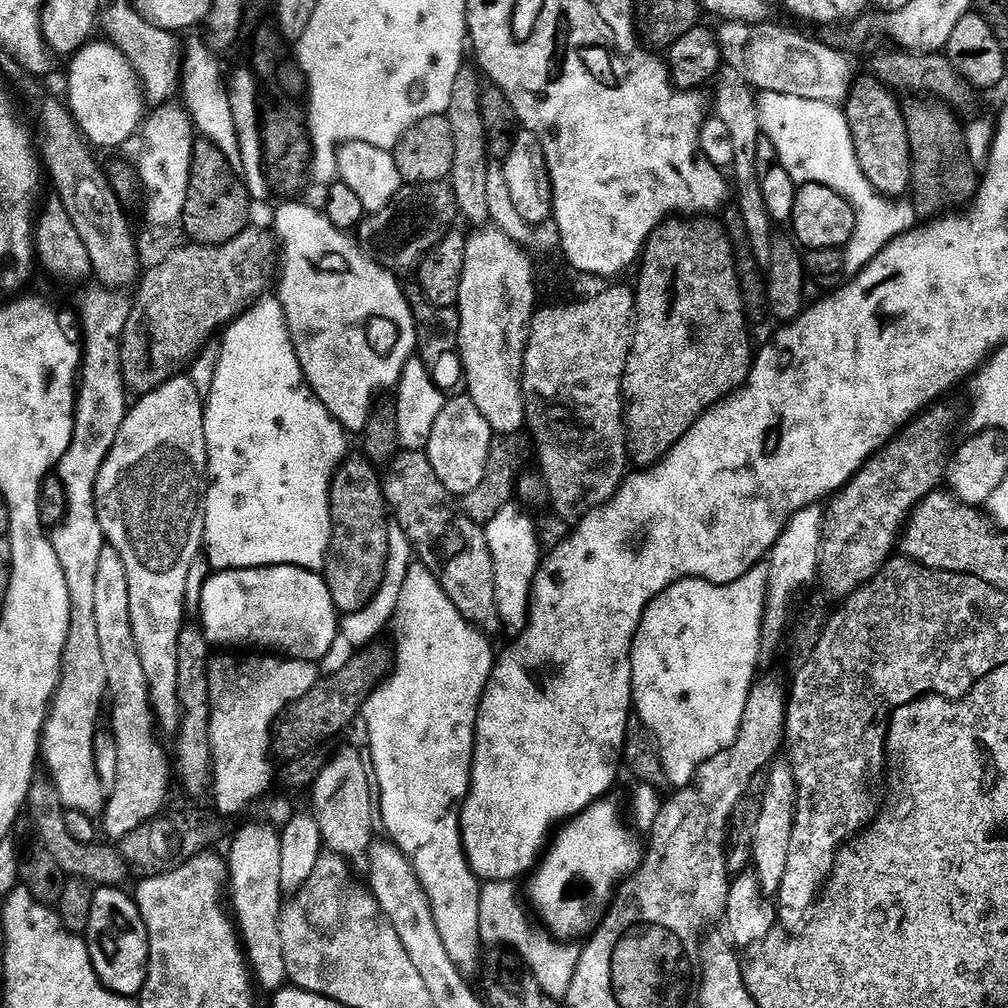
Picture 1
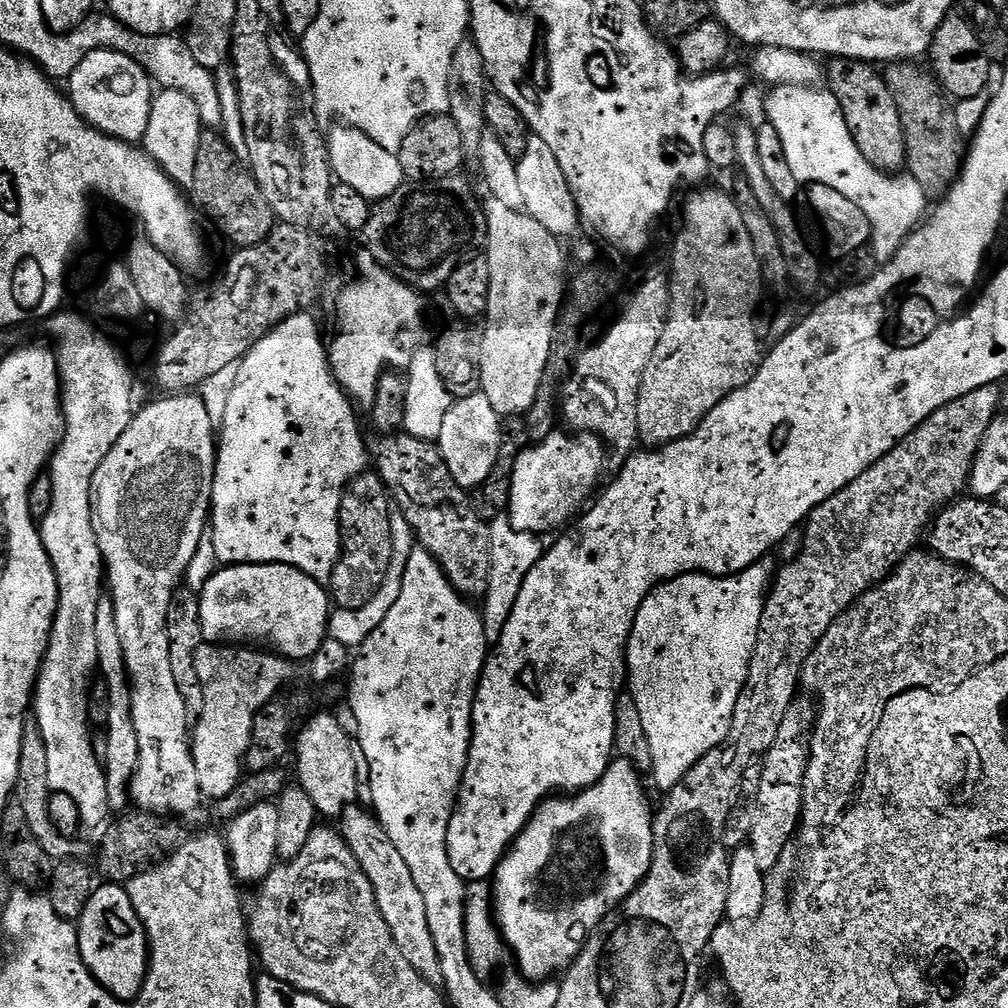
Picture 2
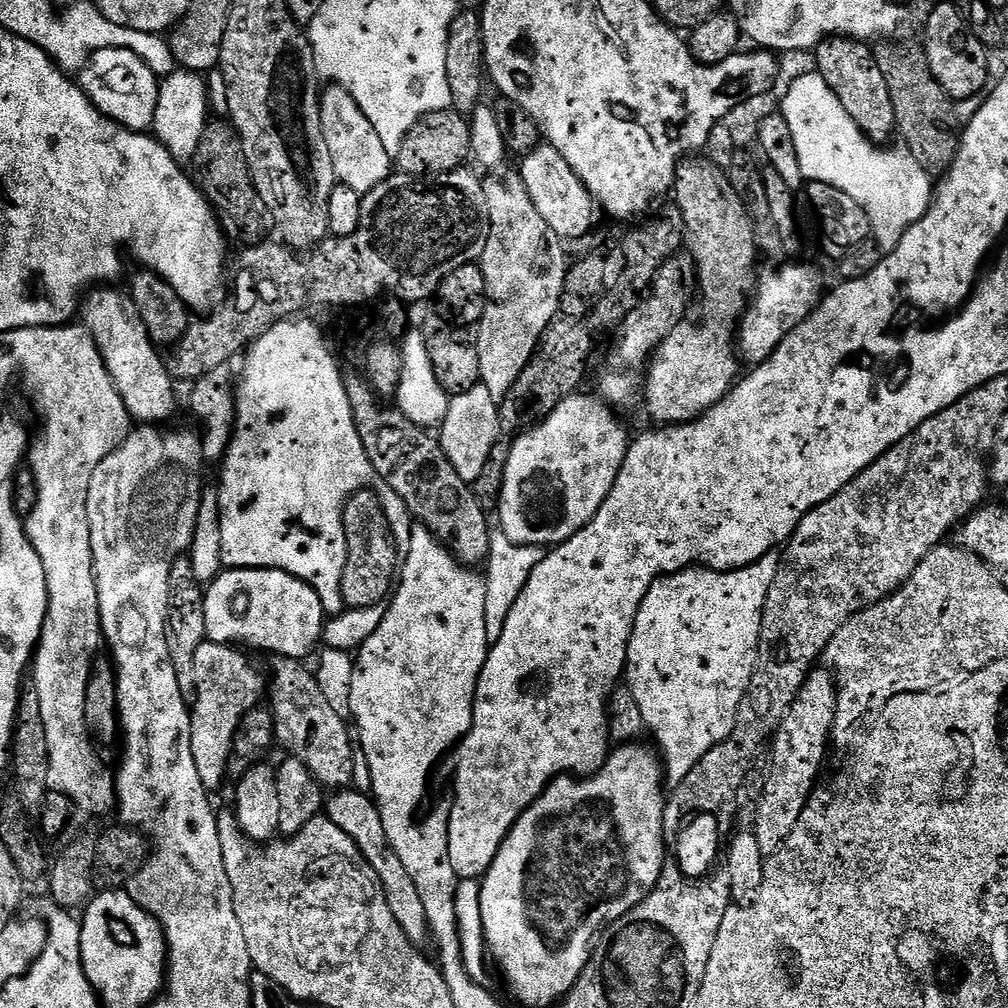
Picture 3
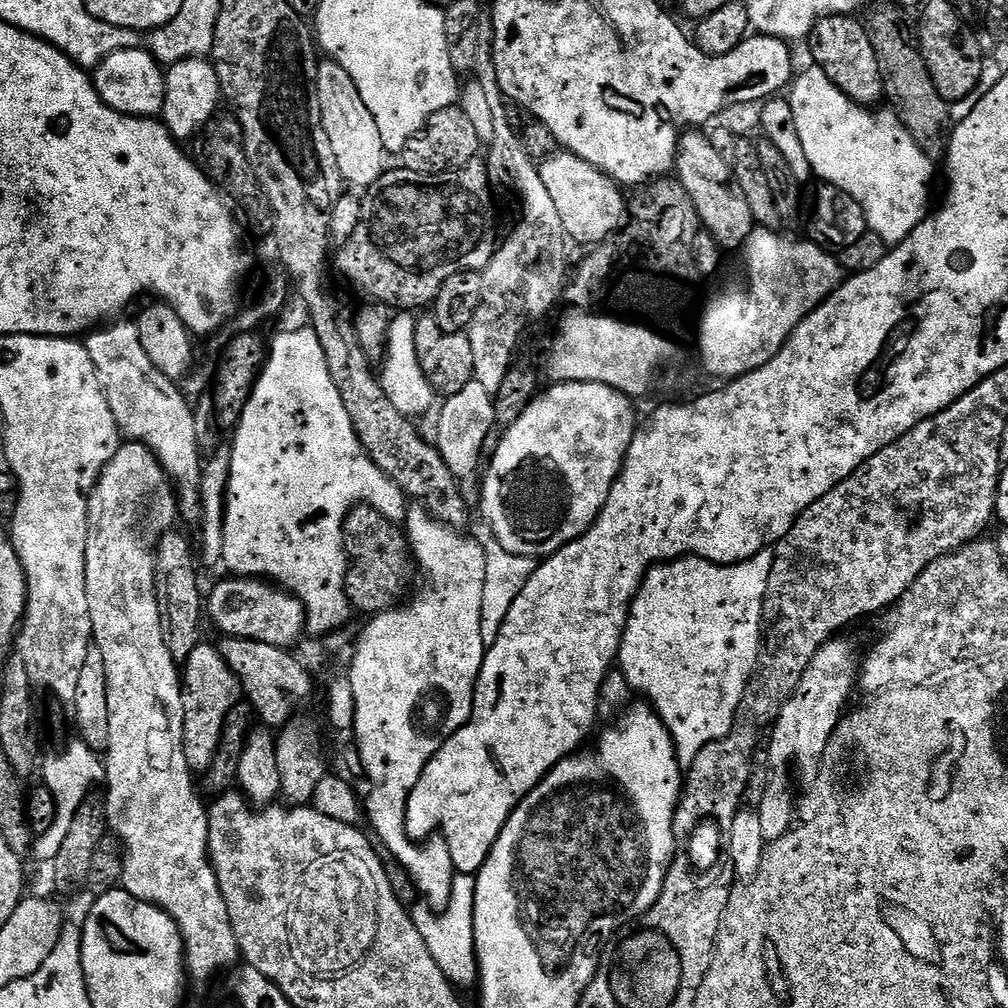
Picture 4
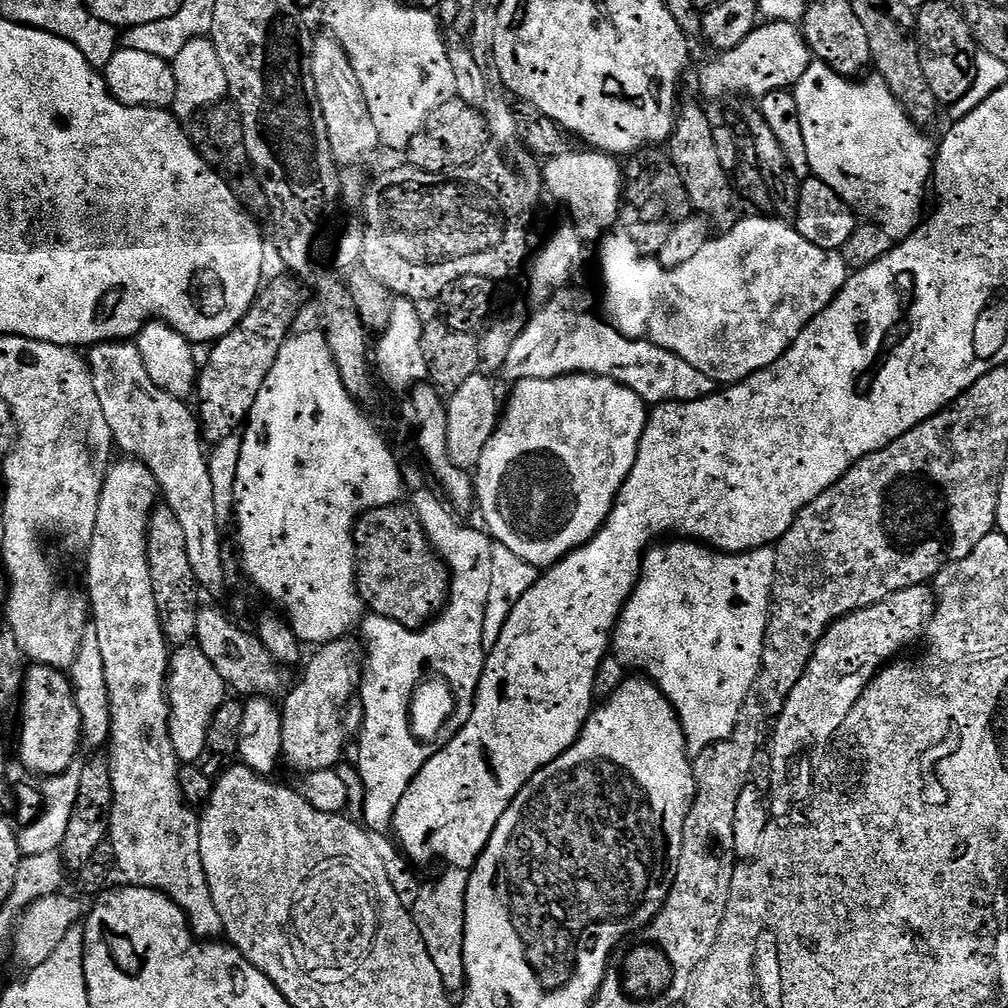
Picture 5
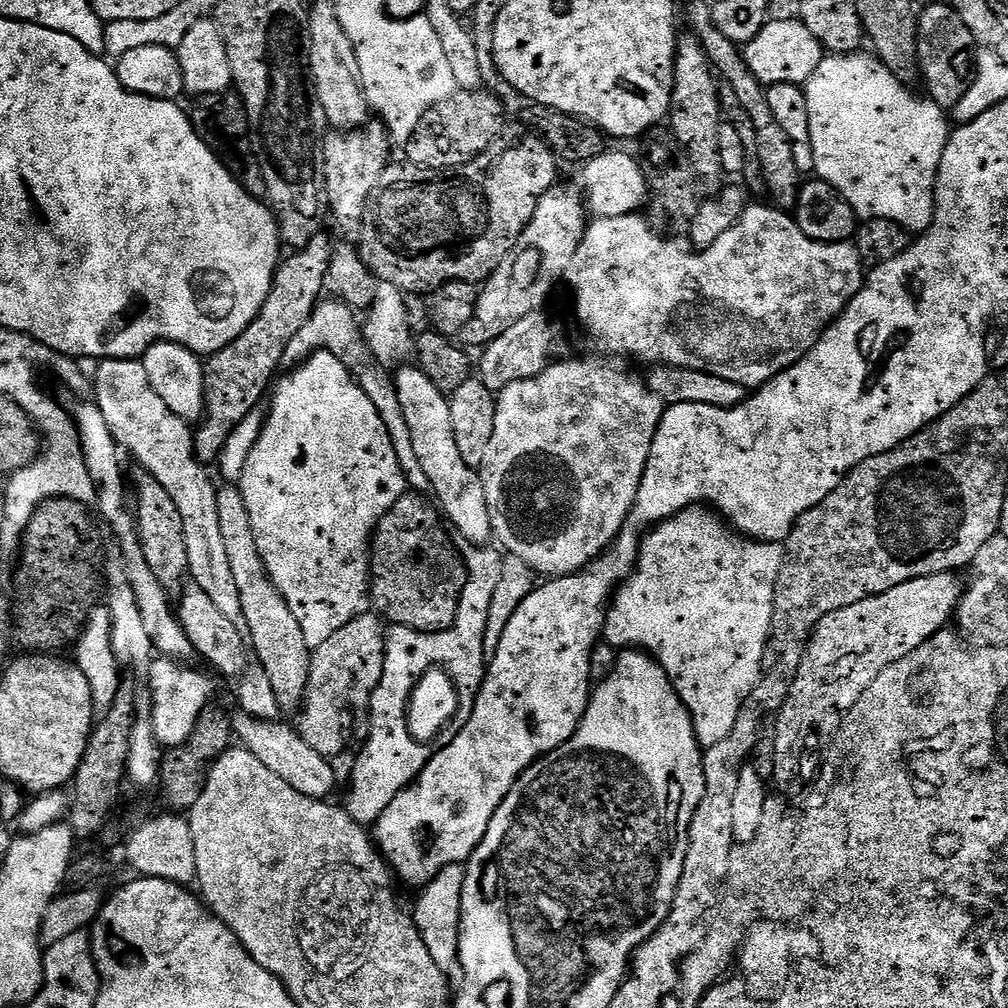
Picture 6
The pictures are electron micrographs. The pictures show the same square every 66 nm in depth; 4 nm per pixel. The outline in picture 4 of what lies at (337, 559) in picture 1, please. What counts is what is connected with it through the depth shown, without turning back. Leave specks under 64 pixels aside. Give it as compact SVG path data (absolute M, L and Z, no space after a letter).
M360 503L348 511L344 523L344 552L348 556L344 592L355 611L357 608L360 612L368 612L367 614L387 612L409 595L413 587L414 561L405 529L399 524L393 524L387 516L380 513L380 509Z

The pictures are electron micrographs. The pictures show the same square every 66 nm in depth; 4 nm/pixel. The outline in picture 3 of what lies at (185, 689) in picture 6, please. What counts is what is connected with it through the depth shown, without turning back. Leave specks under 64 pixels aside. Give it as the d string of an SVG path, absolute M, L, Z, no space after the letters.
M205 639L204 644L198 646L198 654L194 654L196 699L190 704L190 746L194 750L194 766L198 766L198 778L202 778L202 786L209 790L225 783L228 759L232 757L240 723L250 709L261 703L260 695L266 692L265 677L264 680L260 677L259 670L243 654L239 647L216 644L210 639Z

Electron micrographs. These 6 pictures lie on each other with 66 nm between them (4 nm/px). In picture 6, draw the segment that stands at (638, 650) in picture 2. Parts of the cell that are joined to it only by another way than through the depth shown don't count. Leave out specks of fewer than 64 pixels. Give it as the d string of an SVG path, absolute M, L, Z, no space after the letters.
M693 506L682 510L678 515L664 520L655 525L641 539L639 552L635 567L631 576L623 581L615 589L614 603L609 607L608 615L604 617L604 631L602 633L603 643L617 650L639 650L648 653L666 670L674 690L682 698L686 710L692 716L696 737L701 749L718 746L730 738L734 730L739 712L743 710L744 704L751 696L751 692L759 686L761 672L763 670L764 651L766 651L769 637L772 635L772 619L774 618L774 590L778 582L780 567L784 561L784 550L779 543L765 544L759 540L749 540L748 537L740 535L733 530L711 507Z

